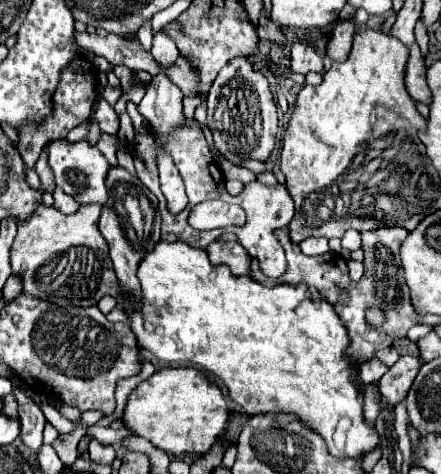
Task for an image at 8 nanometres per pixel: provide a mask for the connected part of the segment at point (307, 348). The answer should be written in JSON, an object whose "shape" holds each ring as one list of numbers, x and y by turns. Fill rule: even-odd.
{"shape":[[159,241,153,251,145,255,137,277,141,281,139,309,135,307,137,301,129,295,123,299,123,307,137,343,145,351,151,351,157,359,167,363,187,361,209,371,227,387,229,397,247,415,277,411,299,415,305,425,327,441,329,453,335,457,359,457,381,443,379,433,365,425,363,405,357,399,355,369,345,361,345,347,349,345,347,329,333,305,329,305,315,287,299,283,265,289,247,275,233,275,227,265,213,265,203,249,165,241],[145,321,153,325,153,331,145,329]]}

